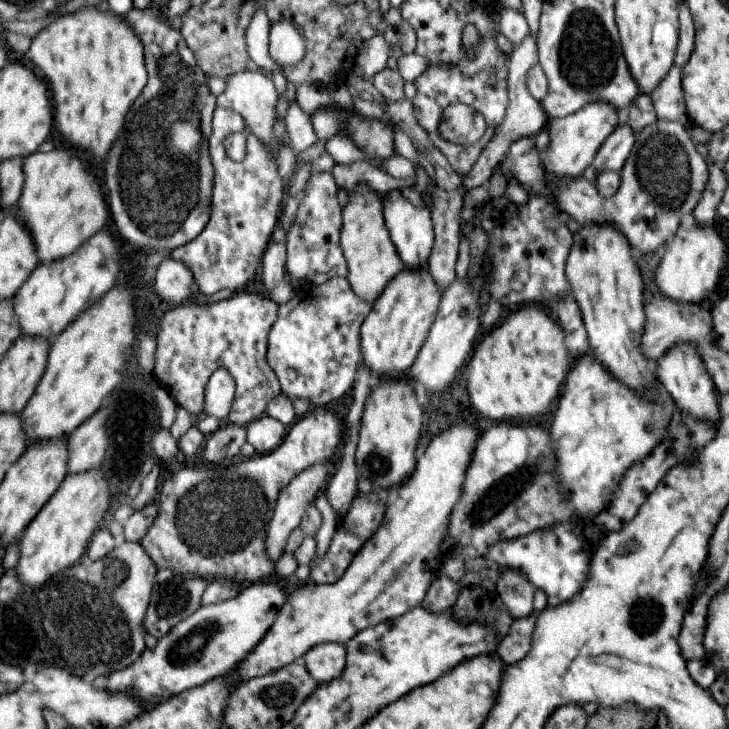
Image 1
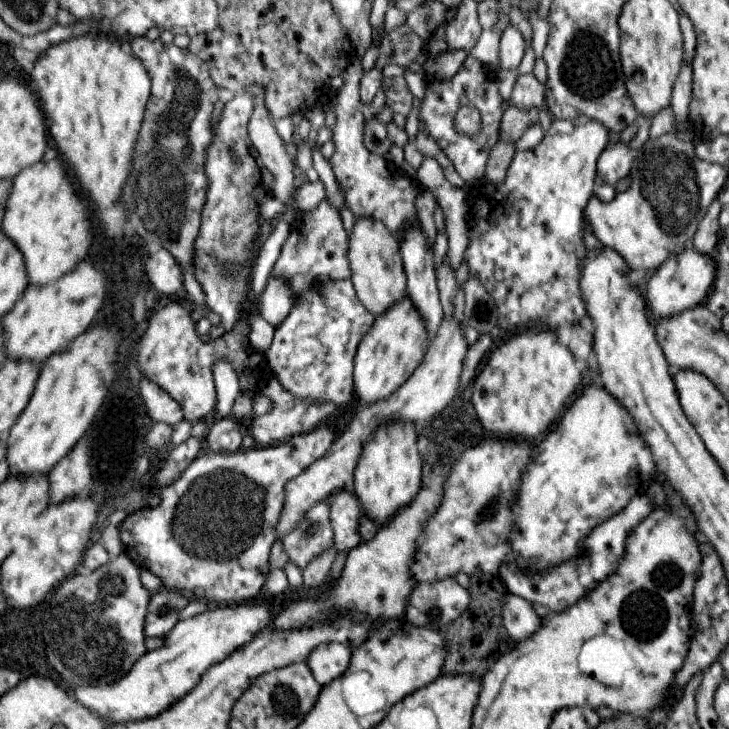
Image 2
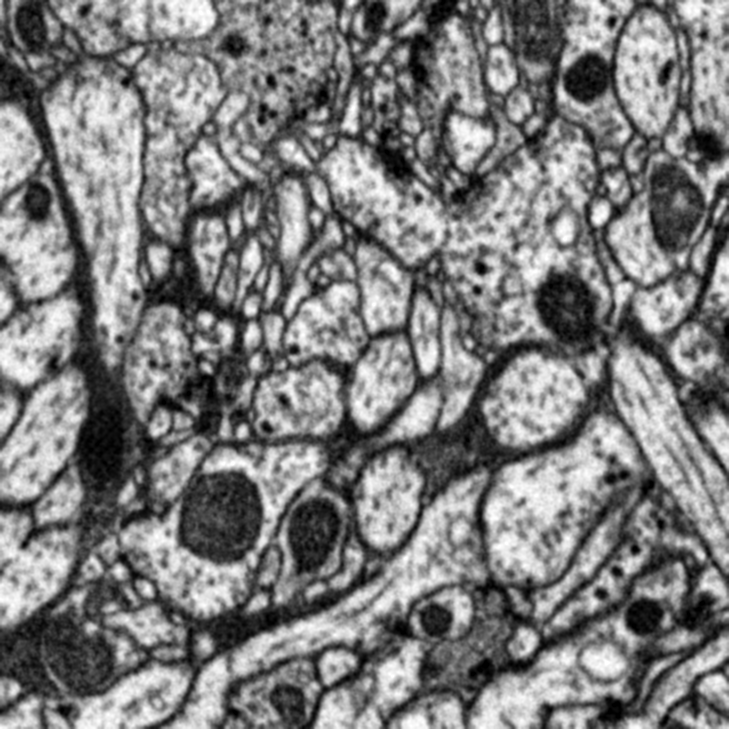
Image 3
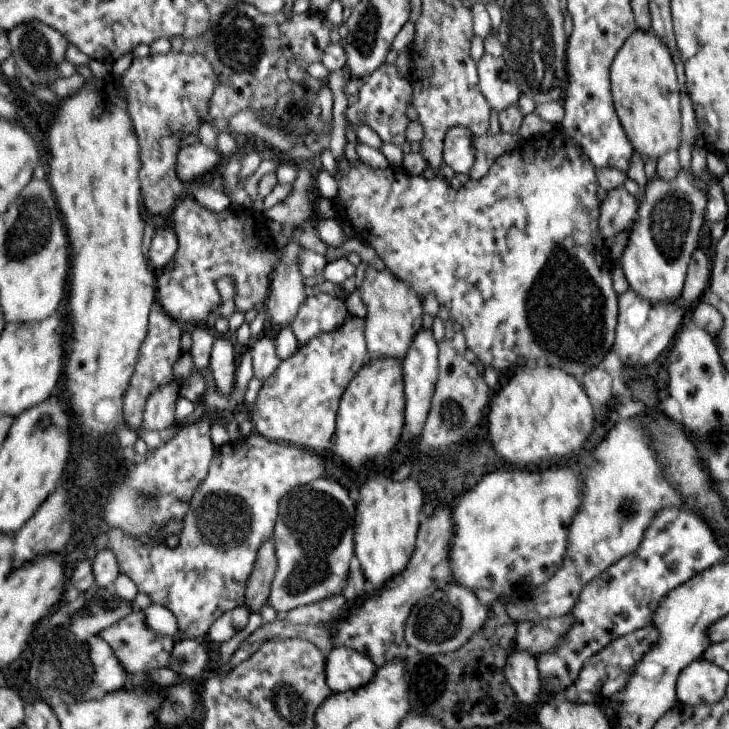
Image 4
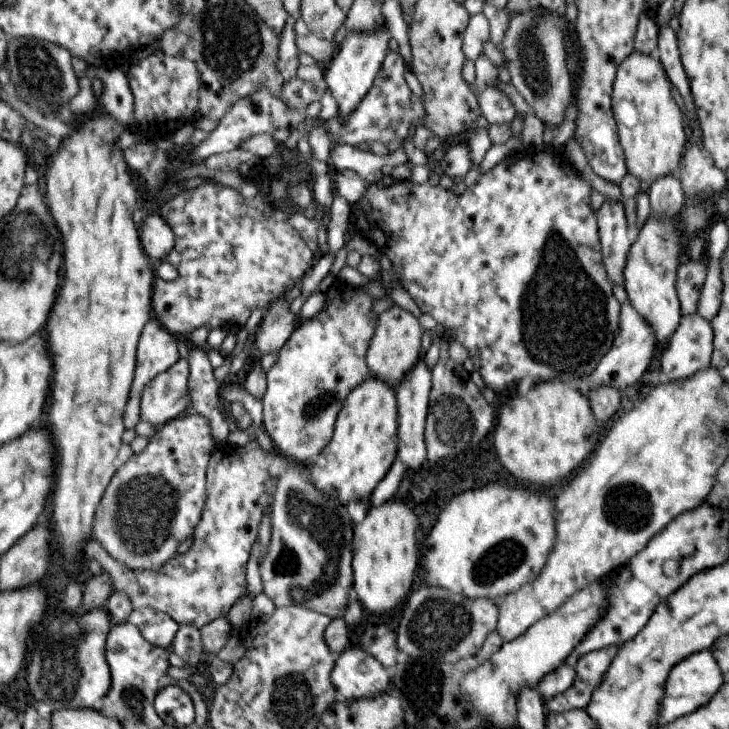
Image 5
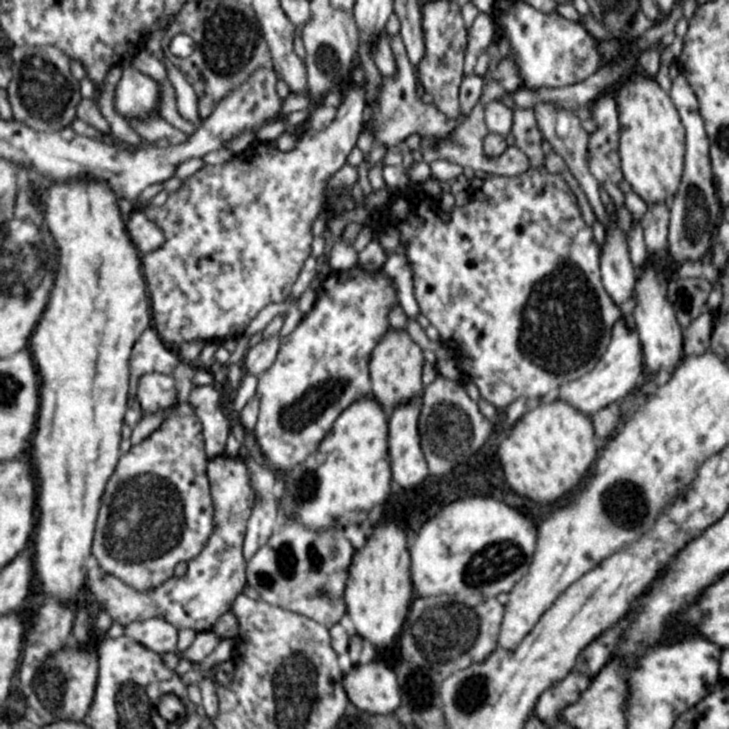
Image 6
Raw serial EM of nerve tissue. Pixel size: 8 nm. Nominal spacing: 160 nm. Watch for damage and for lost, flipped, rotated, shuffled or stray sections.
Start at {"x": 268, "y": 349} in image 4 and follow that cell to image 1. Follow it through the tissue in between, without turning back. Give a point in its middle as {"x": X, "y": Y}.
{"x": 274, "y": 277}

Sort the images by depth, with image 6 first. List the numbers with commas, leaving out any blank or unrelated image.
6, 5, 4, 3, 2, 1

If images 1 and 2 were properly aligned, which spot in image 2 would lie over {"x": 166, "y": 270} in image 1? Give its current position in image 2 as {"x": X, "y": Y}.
{"x": 166, "y": 270}

